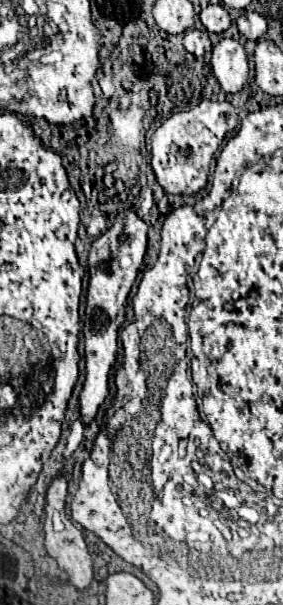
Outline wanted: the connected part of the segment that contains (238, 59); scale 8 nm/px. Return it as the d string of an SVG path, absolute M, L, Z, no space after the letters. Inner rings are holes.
M233 37L221 39L213 49L211 69L225 93L241 91L249 77L249 63L243 45Z

